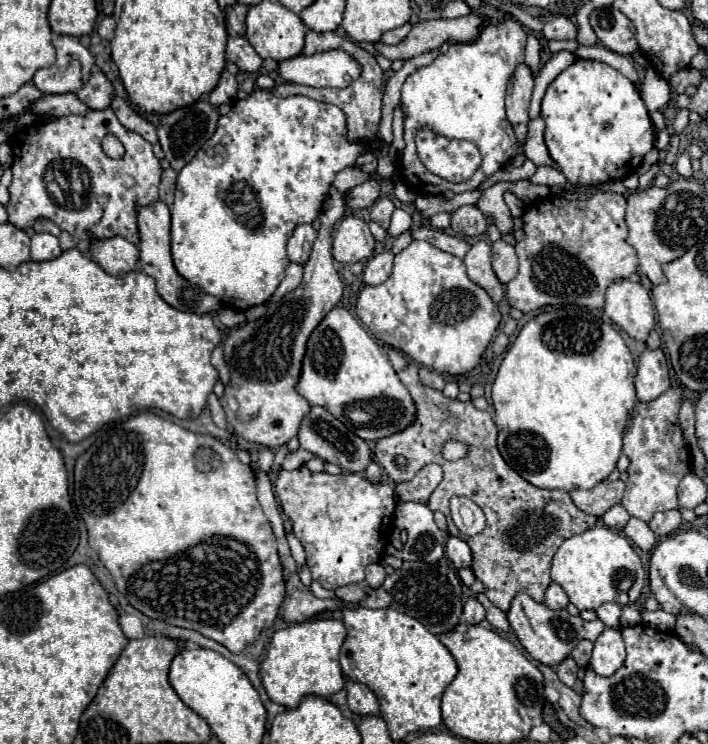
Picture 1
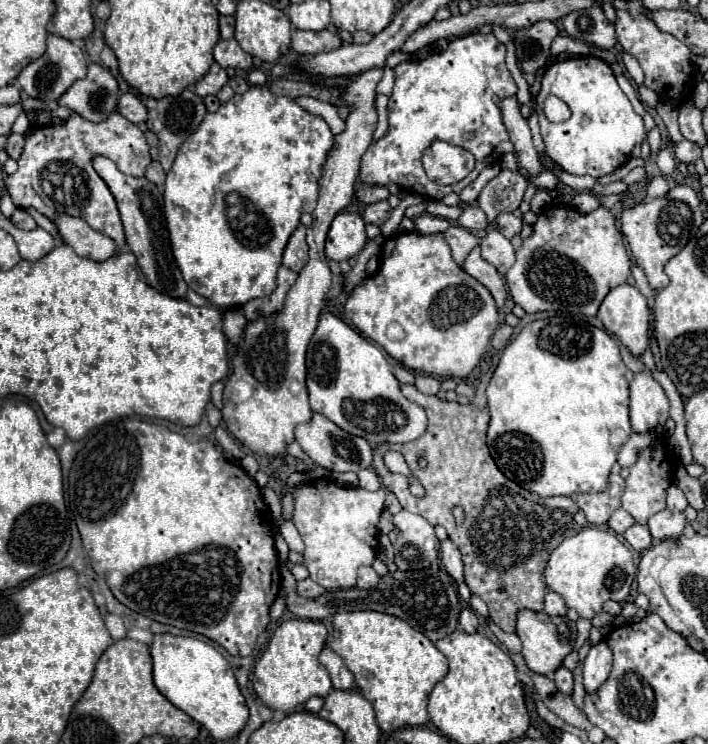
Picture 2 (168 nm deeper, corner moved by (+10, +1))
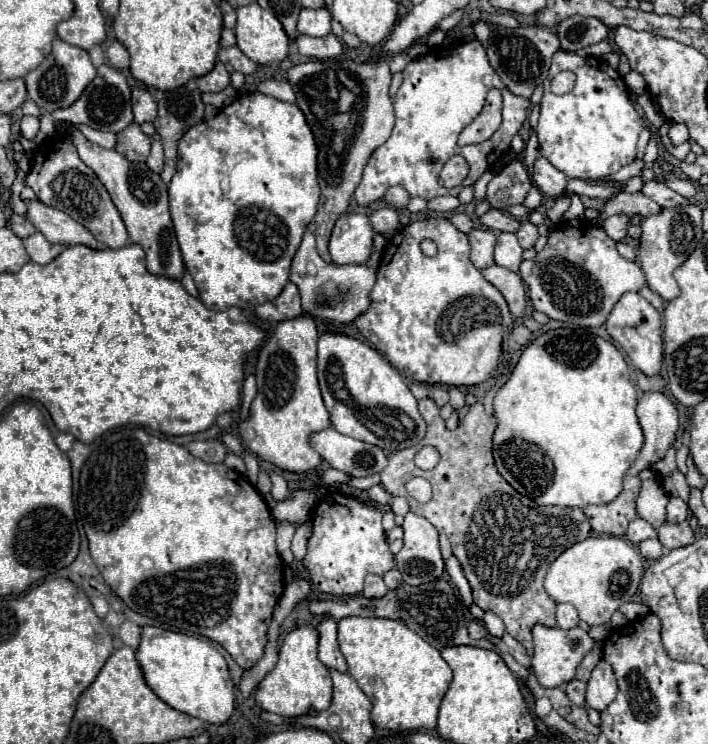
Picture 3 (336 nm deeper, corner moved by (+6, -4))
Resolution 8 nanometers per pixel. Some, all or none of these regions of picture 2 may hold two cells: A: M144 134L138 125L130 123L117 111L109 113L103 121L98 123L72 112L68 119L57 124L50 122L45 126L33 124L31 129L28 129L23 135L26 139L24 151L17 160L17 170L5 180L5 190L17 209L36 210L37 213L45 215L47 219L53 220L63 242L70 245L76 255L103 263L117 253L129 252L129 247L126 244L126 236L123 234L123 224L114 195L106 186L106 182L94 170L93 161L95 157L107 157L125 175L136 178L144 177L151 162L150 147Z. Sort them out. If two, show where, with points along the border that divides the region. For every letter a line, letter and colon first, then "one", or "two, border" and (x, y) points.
A: two, border (52, 219), (63, 213), (77, 214), (95, 230), (106, 234), (116, 245), (118, 252)

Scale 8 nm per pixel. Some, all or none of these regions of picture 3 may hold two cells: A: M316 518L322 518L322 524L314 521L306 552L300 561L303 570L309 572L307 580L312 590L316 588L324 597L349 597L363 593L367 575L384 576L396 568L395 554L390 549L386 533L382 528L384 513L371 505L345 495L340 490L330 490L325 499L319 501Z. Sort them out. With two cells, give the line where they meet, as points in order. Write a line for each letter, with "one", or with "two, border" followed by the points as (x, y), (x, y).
A: one

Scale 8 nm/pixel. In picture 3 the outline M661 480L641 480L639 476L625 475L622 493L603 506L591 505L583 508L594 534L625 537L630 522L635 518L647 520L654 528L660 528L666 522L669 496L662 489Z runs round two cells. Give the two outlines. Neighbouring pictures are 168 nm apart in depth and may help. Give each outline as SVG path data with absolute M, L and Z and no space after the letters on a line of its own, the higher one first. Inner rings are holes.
M625 475L622 493L603 506L583 508L594 534L625 537L630 522L639 517L636 500L640 495L642 480L639 476Z
M643 480L636 500L639 518L647 520L654 528L666 522L669 496L662 489L661 480Z

